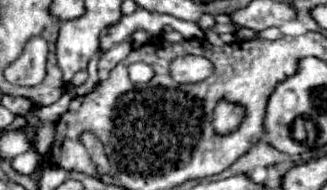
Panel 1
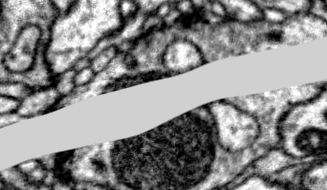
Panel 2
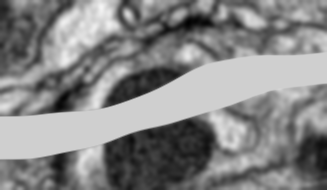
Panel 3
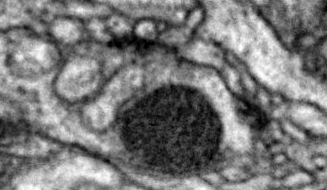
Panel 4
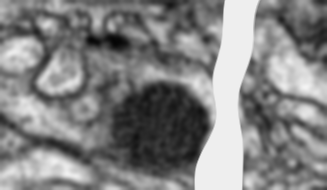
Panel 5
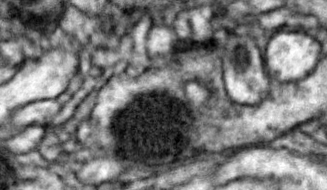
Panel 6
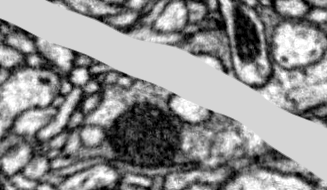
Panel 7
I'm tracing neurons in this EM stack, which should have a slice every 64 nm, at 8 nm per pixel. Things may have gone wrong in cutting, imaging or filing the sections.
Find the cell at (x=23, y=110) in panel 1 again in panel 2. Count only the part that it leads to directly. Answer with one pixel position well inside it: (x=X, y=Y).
(x=11, y=89)

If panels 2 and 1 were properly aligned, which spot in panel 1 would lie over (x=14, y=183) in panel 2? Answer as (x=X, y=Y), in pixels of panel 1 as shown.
(x=9, y=165)

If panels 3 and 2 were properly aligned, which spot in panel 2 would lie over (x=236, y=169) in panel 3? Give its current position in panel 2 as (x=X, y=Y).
(x=239, y=163)

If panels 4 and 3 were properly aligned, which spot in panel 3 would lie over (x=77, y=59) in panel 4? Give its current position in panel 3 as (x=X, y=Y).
(x=246, y=42)

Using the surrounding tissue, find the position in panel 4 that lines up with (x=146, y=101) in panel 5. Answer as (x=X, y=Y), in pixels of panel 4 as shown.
(x=156, y=105)

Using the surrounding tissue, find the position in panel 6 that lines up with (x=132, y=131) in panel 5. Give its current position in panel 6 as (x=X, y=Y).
(x=183, y=133)

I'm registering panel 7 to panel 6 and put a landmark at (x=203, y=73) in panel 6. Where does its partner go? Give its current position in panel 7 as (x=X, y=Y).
(x=211, y=48)

